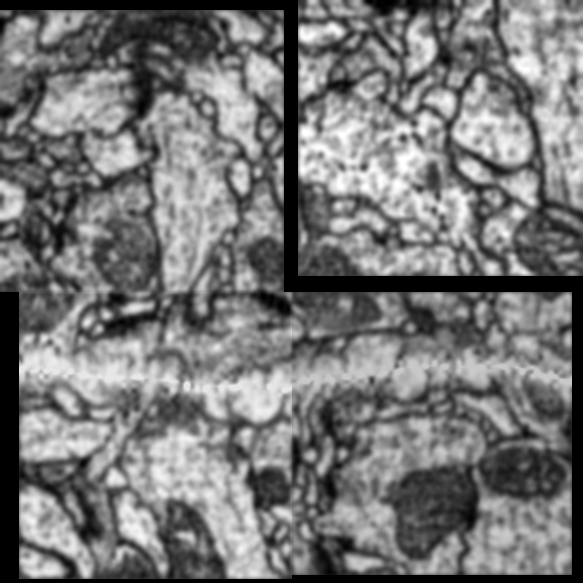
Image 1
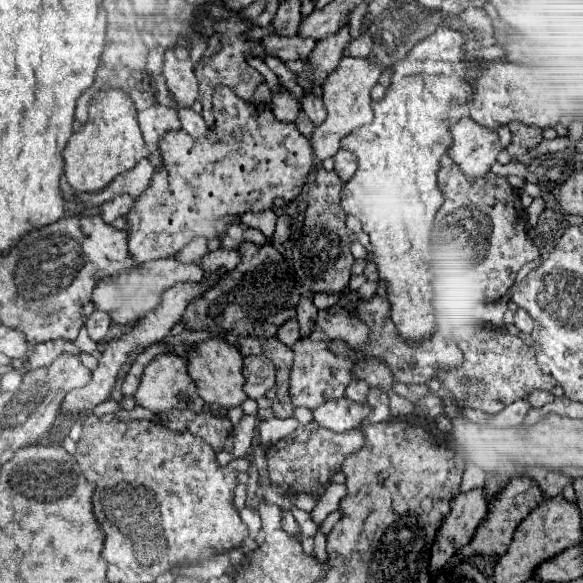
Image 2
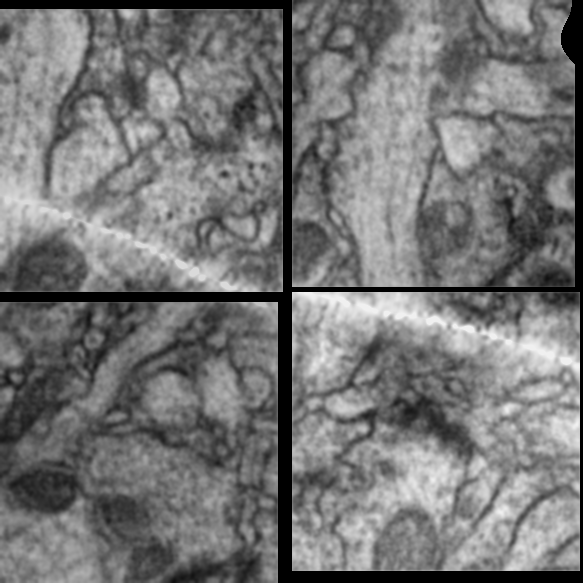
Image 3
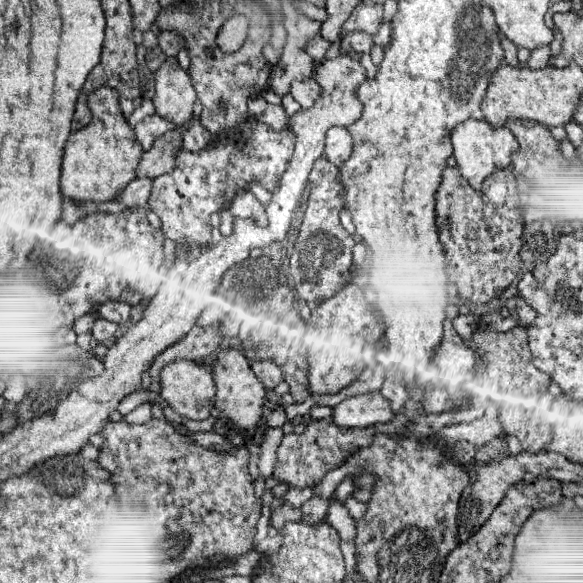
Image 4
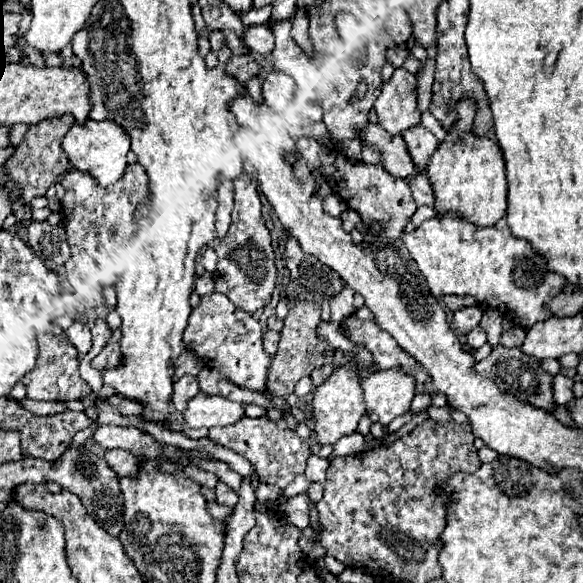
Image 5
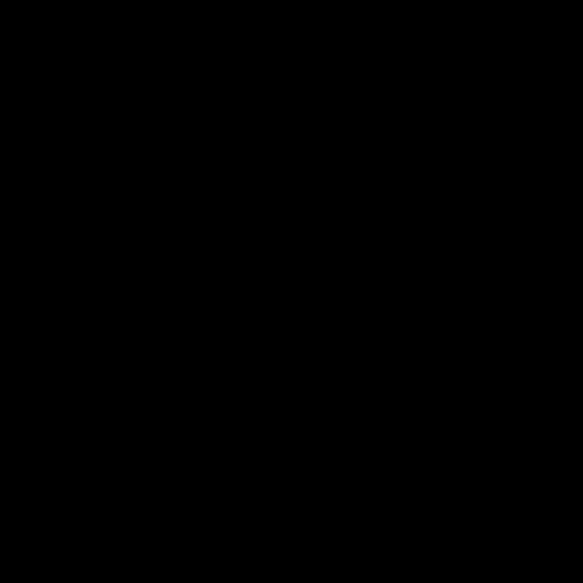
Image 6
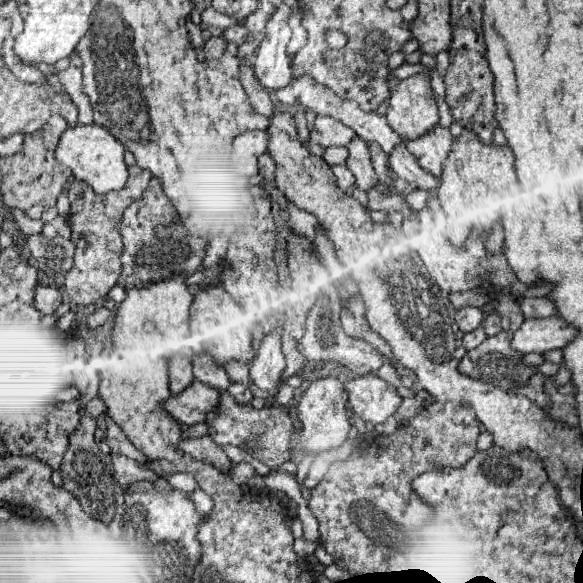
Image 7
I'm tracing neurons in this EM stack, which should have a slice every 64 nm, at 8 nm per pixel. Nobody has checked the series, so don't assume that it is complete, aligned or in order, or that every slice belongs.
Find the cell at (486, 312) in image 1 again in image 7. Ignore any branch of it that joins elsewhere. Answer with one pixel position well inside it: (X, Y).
(473, 339)

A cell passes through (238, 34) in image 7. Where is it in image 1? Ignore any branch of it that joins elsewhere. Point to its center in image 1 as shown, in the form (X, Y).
(329, 34)

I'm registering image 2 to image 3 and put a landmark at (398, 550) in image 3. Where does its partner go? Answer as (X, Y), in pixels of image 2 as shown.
(392, 560)

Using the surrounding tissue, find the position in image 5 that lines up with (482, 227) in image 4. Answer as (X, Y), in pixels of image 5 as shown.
(100, 224)

